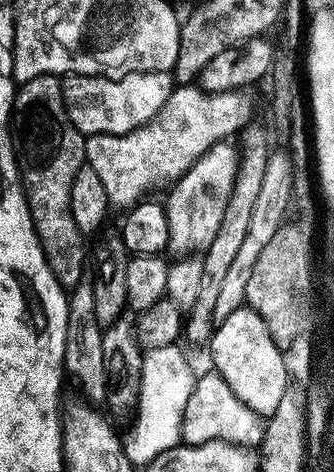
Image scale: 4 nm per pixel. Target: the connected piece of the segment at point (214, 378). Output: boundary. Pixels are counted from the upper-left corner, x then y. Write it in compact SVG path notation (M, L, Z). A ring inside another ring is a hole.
M209 370L206 376L197 376L197 385L187 398L187 410L183 410L181 440L186 444L207 444L212 440L222 440L236 444L240 448L256 449L263 439L263 420L250 410L227 386L227 382L216 371Z

